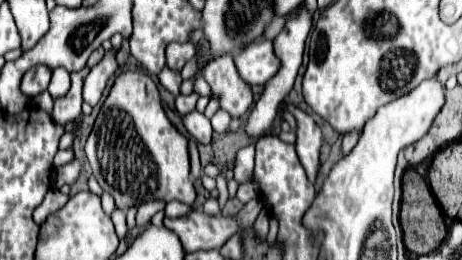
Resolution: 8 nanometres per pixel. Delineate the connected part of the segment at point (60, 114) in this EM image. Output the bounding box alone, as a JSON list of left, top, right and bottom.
[52,67,88,127]

